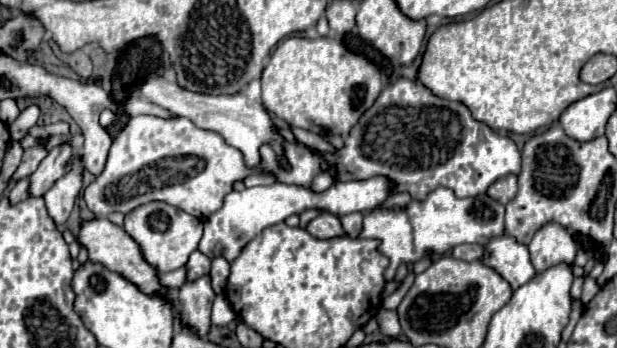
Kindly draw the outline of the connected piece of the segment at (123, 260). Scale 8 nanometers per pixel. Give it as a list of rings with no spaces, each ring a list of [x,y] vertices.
[[[97,218],[97,220],[91,220],[91,222],[83,222],[77,240],[79,240],[83,246],[87,246],[87,252],[89,252],[91,262],[99,262],[99,264],[103,264],[105,268],[109,268],[111,272],[121,274],[123,278],[127,278],[129,282],[133,282],[141,292],[153,294],[153,296],[159,296],[159,298],[167,300],[167,302],[173,306],[175,320],[181,324],[181,328],[183,328],[183,330],[189,328],[189,326],[181,320],[181,314],[179,314],[179,310],[177,310],[177,306],[175,306],[175,300],[169,296],[169,288],[161,284],[157,270],[143,258],[139,244],[137,244],[121,226],[111,224],[107,218]]]

